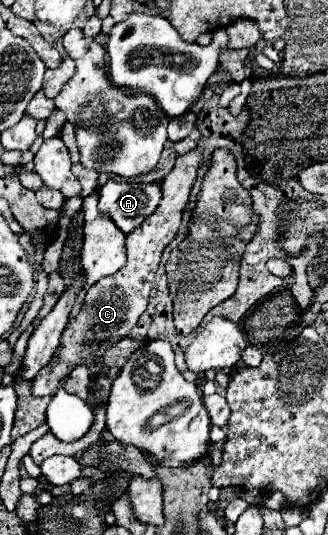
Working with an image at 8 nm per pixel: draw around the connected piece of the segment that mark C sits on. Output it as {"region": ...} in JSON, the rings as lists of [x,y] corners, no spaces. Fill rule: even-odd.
{"region":[[[190,151],[176,159],[174,169],[162,181],[164,197],[162,197],[156,213],[152,213],[152,217],[148,217],[148,221],[144,221],[144,225],[140,225],[136,231],[126,235],[126,257],[128,257],[126,265],[120,271],[116,271],[112,277],[102,277],[96,285],[92,285],[88,289],[86,307],[78,313],[78,317],[62,333],[60,359],[42,367],[40,373],[34,377],[34,381],[32,381],[34,395],[54,395],[60,387],[60,379],[66,377],[72,367],[88,365],[94,359],[100,359],[104,349],[114,345],[118,339],[124,339],[128,335],[128,331],[136,325],[138,317],[146,311],[148,293],[152,289],[162,251],[172,241],[172,237],[176,235],[176,231],[180,227],[182,209],[188,203],[188,195],[190,195],[192,183],[196,179],[196,169],[198,169],[200,161],[202,161],[202,153],[198,153],[198,151]]]}

